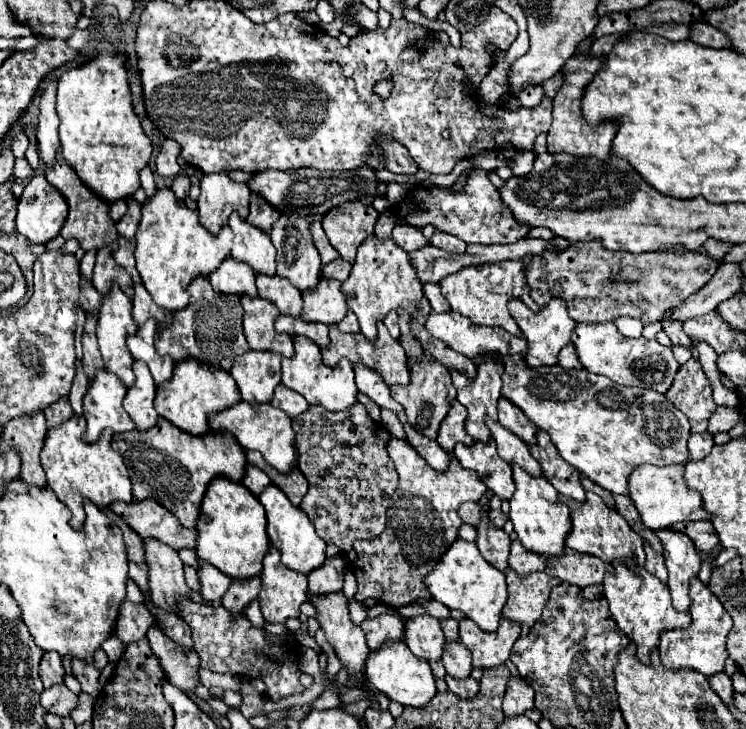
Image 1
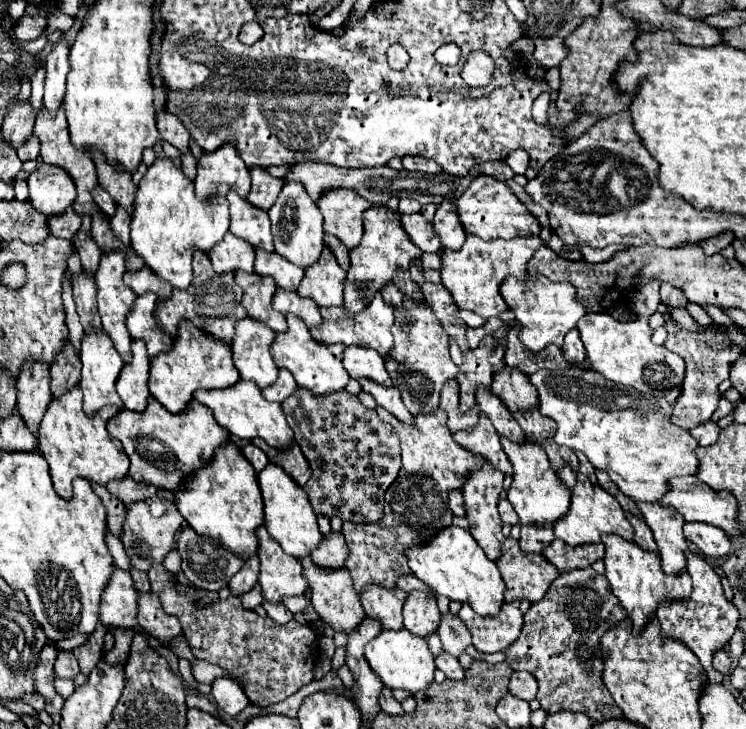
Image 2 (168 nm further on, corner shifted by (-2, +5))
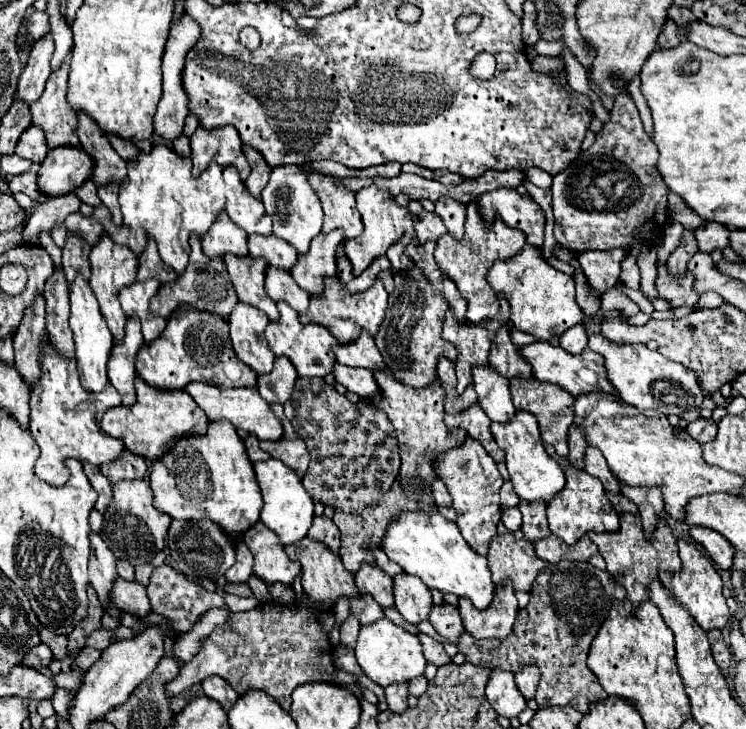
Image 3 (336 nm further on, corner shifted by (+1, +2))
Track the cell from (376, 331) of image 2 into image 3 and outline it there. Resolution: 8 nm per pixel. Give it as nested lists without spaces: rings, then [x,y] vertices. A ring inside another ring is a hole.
[[[327,278],[323,294],[311,296],[309,310],[299,314],[299,320],[301,320],[301,324],[313,322],[313,324],[327,326],[333,332],[333,336],[341,344],[345,344],[345,342],[355,340],[361,330],[367,330],[371,336],[375,336],[381,326],[381,318],[385,316],[385,310],[387,310],[387,292],[385,292],[383,282],[379,278],[375,280],[375,284],[369,290],[357,292],[357,294],[349,292],[345,288],[345,284],[339,282],[339,278]]]

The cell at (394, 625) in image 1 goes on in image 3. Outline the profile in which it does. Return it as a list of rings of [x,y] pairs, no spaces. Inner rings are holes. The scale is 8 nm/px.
[[[363,564],[355,574],[355,582],[361,594],[371,594],[383,608],[393,606],[393,580],[377,564]]]

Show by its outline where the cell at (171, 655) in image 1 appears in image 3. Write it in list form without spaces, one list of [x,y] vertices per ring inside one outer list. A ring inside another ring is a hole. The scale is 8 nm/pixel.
[[[115,578],[111,592],[109,592],[109,600],[123,612],[129,612],[137,618],[143,618],[151,612],[151,604],[145,592],[145,586],[139,582],[129,582],[123,578]]]

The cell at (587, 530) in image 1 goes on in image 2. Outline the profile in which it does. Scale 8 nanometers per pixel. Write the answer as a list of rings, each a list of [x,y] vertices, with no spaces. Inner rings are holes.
[[[578,473],[578,483],[572,489],[570,511],[564,519],[560,519],[560,523],[556,523],[554,535],[572,547],[588,545],[588,543],[598,545],[602,543],[602,535],[618,535],[622,539],[634,541],[634,529],[628,523],[620,503],[610,493],[606,493],[602,487],[596,487],[588,479],[584,479],[582,473]]]

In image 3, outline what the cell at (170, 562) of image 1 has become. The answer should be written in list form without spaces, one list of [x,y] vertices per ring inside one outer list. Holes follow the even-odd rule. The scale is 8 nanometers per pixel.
[[[119,480],[113,484],[113,500],[103,514],[103,526],[99,534],[119,560],[127,560],[129,564],[137,566],[151,562],[153,556],[165,548],[169,522],[171,518],[153,506],[153,492],[149,490],[147,480]]]

